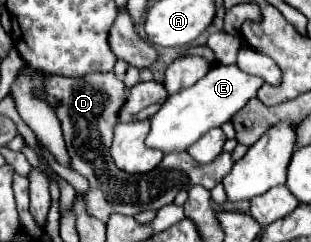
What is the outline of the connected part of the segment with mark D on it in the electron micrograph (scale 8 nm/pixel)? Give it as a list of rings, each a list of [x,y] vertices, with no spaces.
[[[42,72],[44,76],[44,100],[52,104],[54,112],[58,114],[66,150],[70,154],[70,168],[80,172],[90,188],[82,192],[86,202],[86,210],[90,216],[106,222],[110,214],[118,212],[124,216],[136,216],[142,210],[160,210],[162,206],[170,204],[176,194],[184,188],[190,190],[192,186],[200,184],[206,190],[212,190],[222,180],[224,174],[232,168],[232,156],[222,152],[210,164],[198,164],[194,158],[188,158],[186,152],[172,152],[166,154],[160,166],[148,174],[124,174],[116,168],[110,156],[114,126],[118,124],[118,112],[126,102],[126,86],[118,80],[112,72],[102,74],[88,74],[88,78],[66,78]]]

